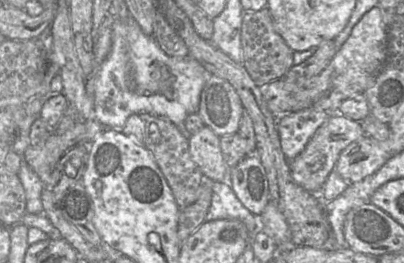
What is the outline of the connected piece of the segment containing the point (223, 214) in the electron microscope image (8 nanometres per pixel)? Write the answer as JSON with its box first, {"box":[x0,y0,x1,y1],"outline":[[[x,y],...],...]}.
{"box":[205,181,256,235],"outline":[[[227,181],[213,182],[212,201],[205,221],[236,219],[243,222],[251,235],[256,233],[255,215],[239,201]]]}

